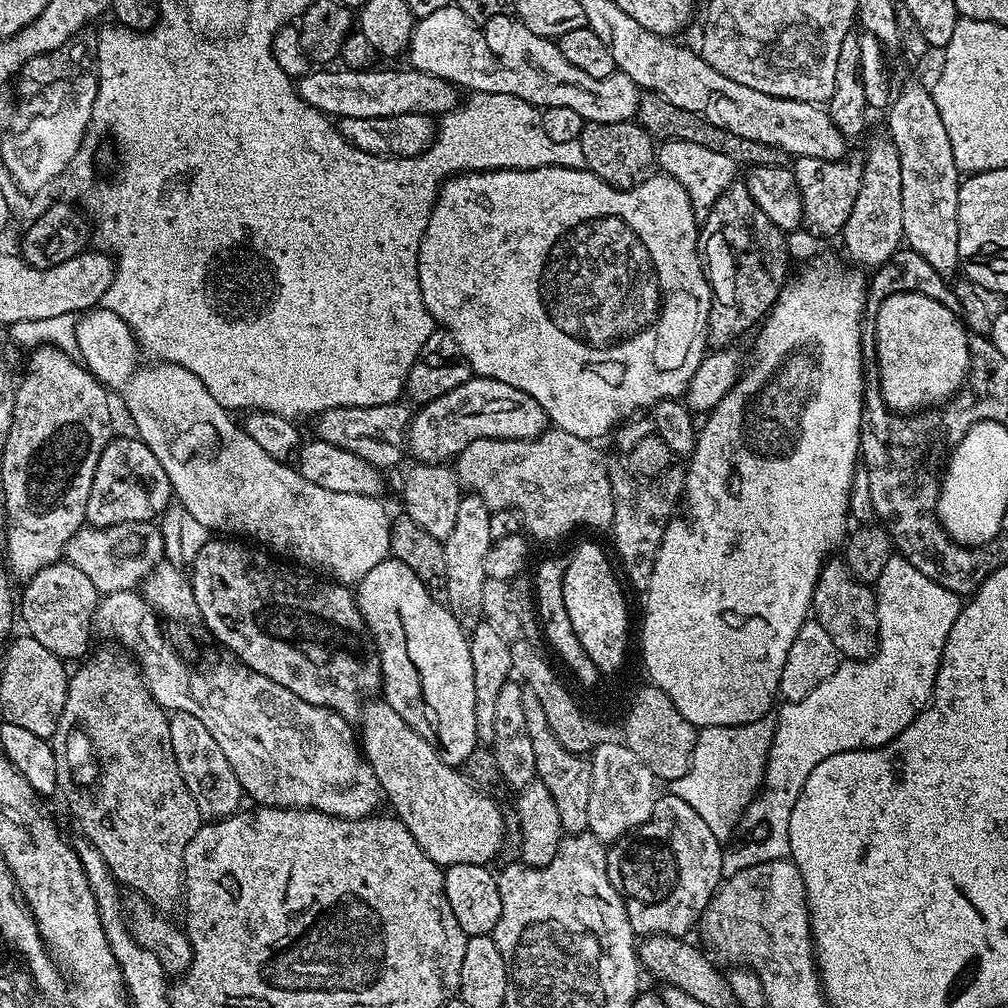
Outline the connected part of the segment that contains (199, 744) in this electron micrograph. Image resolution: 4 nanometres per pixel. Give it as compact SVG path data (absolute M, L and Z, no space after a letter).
M176 711L169 715L168 725L175 762L187 789L194 796L201 817L206 820L217 820L235 815L241 807L240 800L244 798L241 784L224 756L222 748L211 737L202 720L189 712Z

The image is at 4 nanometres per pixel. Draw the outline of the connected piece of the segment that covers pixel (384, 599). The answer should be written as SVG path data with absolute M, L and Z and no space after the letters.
M389 558L378 562L378 566L374 566L374 570L370 570L370 574L366 574L366 578L362 578L359 584L355 585L356 605L360 608L362 618L368 624L368 629L372 631L372 639L376 641L376 649L380 655L380 665L382 666L382 696L388 702L398 702L396 698L400 698L400 690L404 690L400 676L402 676L402 662L390 662L390 630L402 632L402 620L400 620L400 610L392 610L392 606L414 606L414 604L430 604L430 610L434 610L434 660L436 660L436 690L444 690L444 718L442 718L442 710L438 714L438 718L428 726L432 732L432 740L434 746L442 746L446 744L446 754L441 754L442 762L453 766L463 765L464 760L473 750L478 747L476 738L476 715L474 714L474 662L470 658L470 646L468 645L469 637L466 635L465 629L461 628L460 623L452 617L452 611L445 605L436 601L426 590L426 586L422 586L422 582L418 578L418 574L414 574L414 570L410 570L410 566L406 566L406 562L395 558Z

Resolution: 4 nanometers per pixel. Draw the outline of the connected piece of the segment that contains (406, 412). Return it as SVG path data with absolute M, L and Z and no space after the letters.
M393 402L382 406L331 408L315 417L315 439L330 442L330 446L338 446L350 454L358 454L358 458L370 462L378 469L389 470L406 456L408 425L412 423L414 412L405 404Z

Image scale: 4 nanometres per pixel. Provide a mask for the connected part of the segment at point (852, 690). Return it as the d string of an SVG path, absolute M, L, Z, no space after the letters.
M899 554L892 555L886 562L886 570L882 570L882 574L876 579L874 591L878 614L876 653L867 660L845 659L834 670L834 674L830 674L817 688L810 690L806 698L779 705L780 713L778 708L774 716L772 745L768 751L768 765L764 768L764 783L745 808L743 818L743 823L749 829L759 823L766 823L769 834L762 842L750 840L746 845L732 851L729 849L724 854L722 872L725 879L738 874L739 870L744 870L747 866L789 857L790 810L810 770L814 770L818 762L830 758L830 754L842 754L859 748L881 748L895 736L902 734L902 730L906 730L906 726L914 722L916 715L928 707L950 626L954 626L962 607L961 597L946 590L946 586L938 586L938 582L930 582L926 574L914 570L914 566L910 566L910 562L906 562Z

